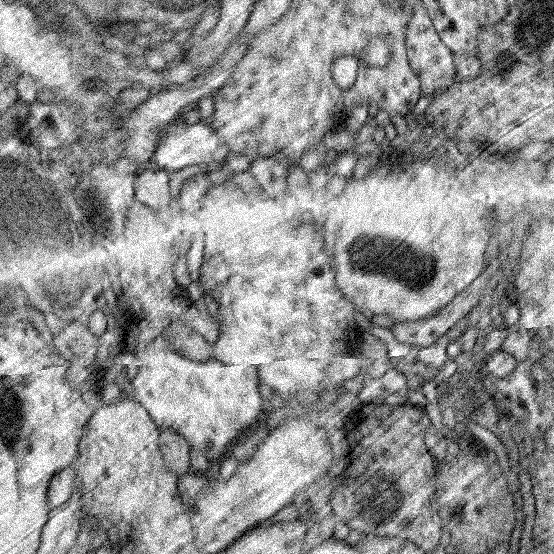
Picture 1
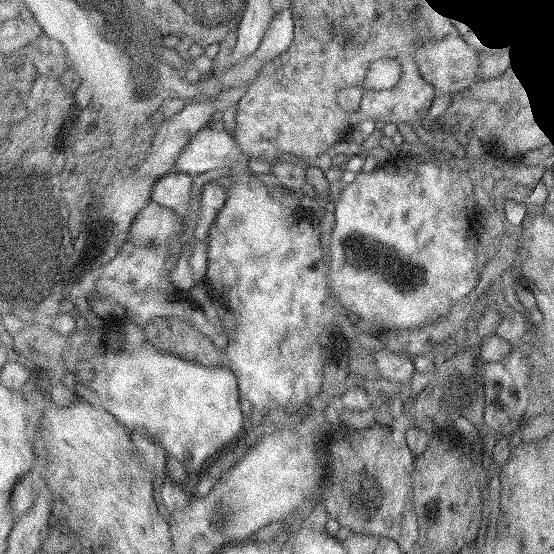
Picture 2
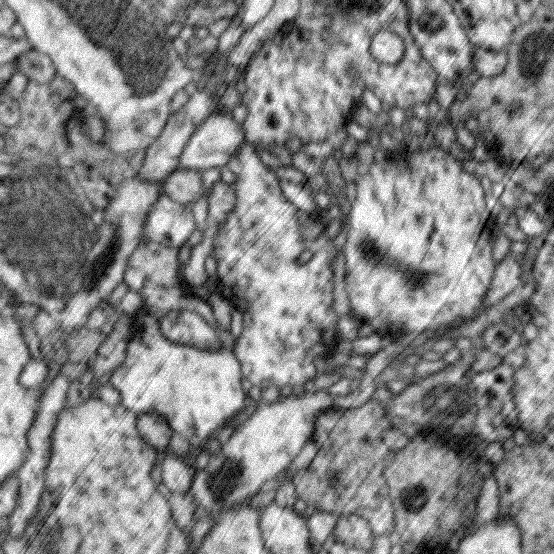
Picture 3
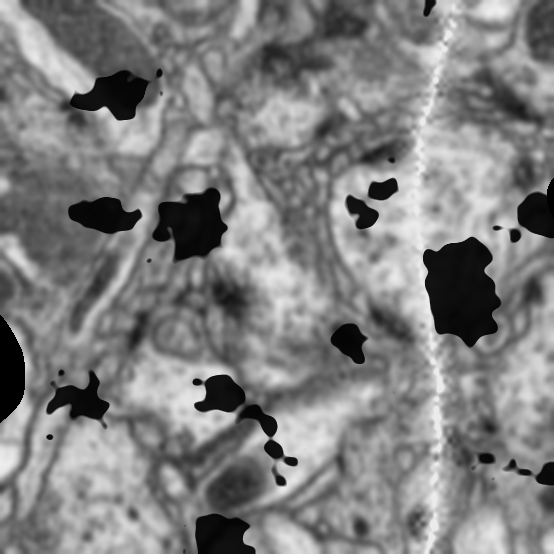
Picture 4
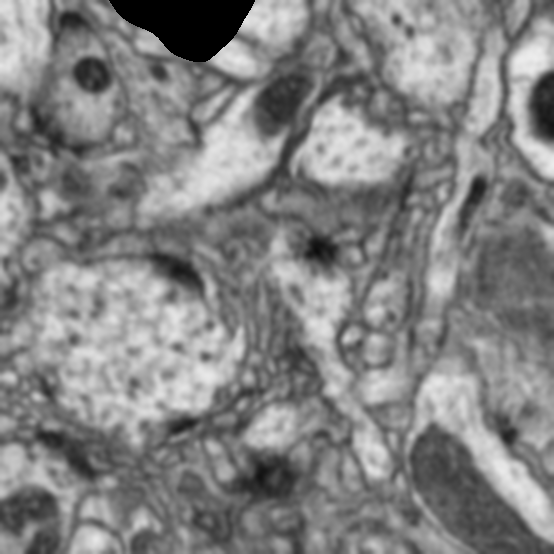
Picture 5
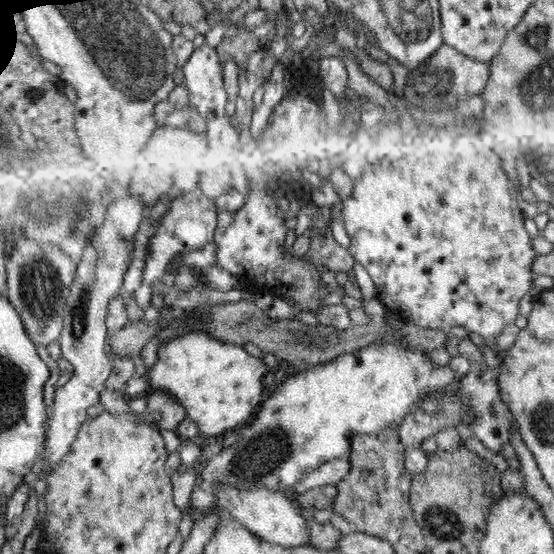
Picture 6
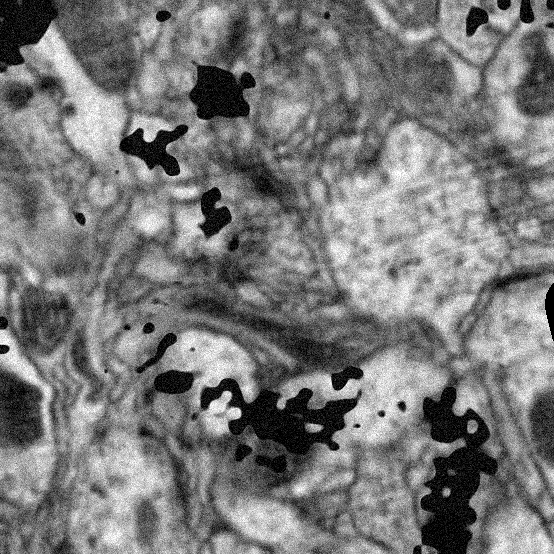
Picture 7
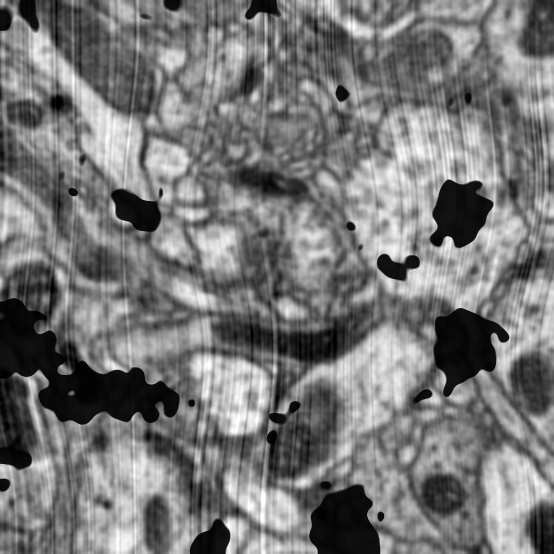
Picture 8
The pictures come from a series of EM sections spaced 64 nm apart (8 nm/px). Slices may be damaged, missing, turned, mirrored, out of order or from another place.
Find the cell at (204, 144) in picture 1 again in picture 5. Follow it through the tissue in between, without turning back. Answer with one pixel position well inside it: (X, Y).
(385, 384)

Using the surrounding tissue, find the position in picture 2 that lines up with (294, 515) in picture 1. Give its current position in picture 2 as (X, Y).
(270, 536)

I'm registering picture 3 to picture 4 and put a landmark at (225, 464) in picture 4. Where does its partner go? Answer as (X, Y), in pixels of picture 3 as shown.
(225, 452)

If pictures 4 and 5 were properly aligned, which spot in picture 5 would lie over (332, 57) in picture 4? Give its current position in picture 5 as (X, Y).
(222, 492)

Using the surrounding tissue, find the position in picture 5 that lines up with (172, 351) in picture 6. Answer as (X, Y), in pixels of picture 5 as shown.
(386, 172)

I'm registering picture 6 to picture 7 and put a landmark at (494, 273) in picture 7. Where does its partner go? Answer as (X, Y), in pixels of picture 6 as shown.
(531, 282)

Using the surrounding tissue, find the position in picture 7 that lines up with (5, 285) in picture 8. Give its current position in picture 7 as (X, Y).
(19, 300)

